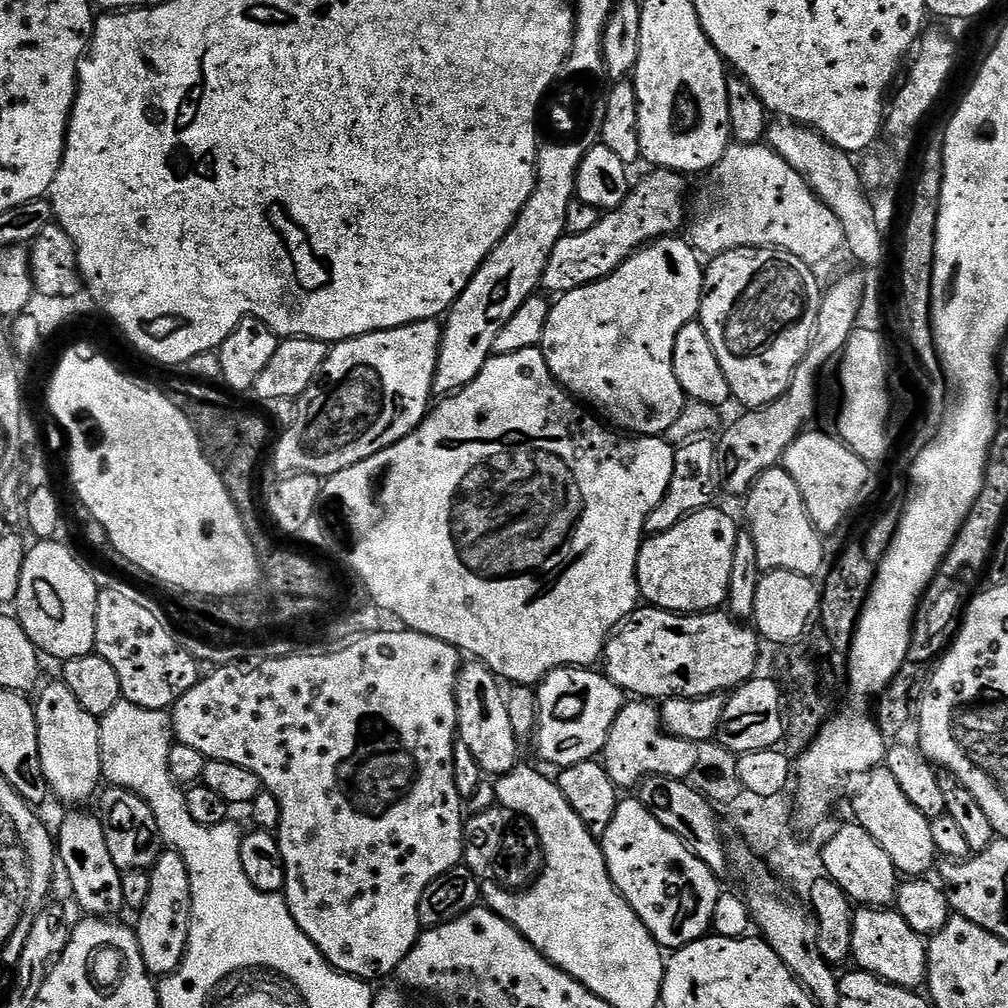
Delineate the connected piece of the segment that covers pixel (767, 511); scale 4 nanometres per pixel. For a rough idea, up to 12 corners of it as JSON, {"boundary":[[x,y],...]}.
{"boundary":[[766,469],[746,500],[764,572],[813,578],[823,539],[794,478]]}

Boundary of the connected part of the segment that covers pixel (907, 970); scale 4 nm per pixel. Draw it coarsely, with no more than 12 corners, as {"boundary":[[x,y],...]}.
{"boundary":[[864,906],[852,918],[859,967],[919,989],[928,949],[906,918]]}

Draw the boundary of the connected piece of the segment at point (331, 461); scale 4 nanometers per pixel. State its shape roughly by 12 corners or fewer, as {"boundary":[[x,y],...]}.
{"boundary":[[442,328],[333,343],[276,444],[327,478],[409,436]]}

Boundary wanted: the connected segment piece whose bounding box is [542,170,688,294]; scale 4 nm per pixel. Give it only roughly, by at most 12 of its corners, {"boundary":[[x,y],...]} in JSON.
{"boundary":[[652,170],[586,234],[559,237],[543,291],[605,280],[679,233],[687,179]]}

